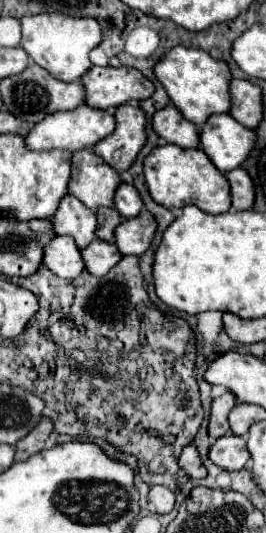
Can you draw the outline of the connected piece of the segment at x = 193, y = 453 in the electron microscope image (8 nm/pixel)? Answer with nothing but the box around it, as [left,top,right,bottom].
[180,443,206,479]

